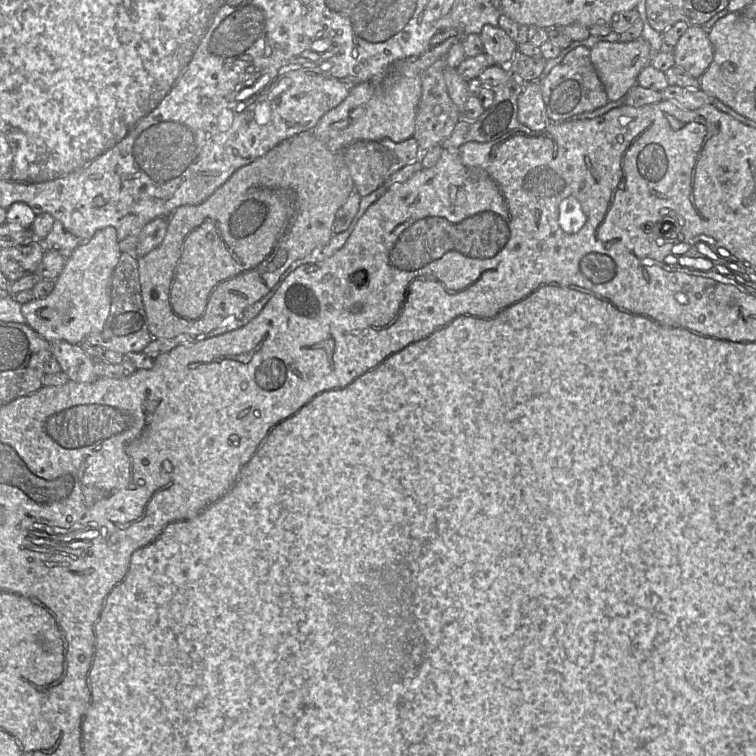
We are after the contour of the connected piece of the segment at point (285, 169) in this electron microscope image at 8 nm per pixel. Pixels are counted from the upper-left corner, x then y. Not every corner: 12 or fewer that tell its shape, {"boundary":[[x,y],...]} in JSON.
{"boundary":[[310,130],[168,217],[153,339],[255,318],[355,193]]}

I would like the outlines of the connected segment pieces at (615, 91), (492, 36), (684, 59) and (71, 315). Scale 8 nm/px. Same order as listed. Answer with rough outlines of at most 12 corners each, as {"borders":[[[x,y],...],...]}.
{"borders":[[[642,37],[601,41],[591,62],[609,101],[637,84],[651,63]],[[499,26],[480,33],[494,65],[508,66],[518,44]],[[689,26],[673,50],[675,65],[700,78],[713,60],[702,26]],[[114,227],[67,257],[52,292],[21,304],[48,342],[81,344],[109,316]]]}

